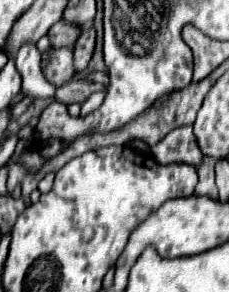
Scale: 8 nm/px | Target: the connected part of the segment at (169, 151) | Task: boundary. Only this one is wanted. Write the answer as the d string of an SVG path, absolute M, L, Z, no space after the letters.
M192 126L176 128L160 144L152 146L152 154L160 164L192 164L198 166L204 160L204 154L196 142L196 136L192 132Z

